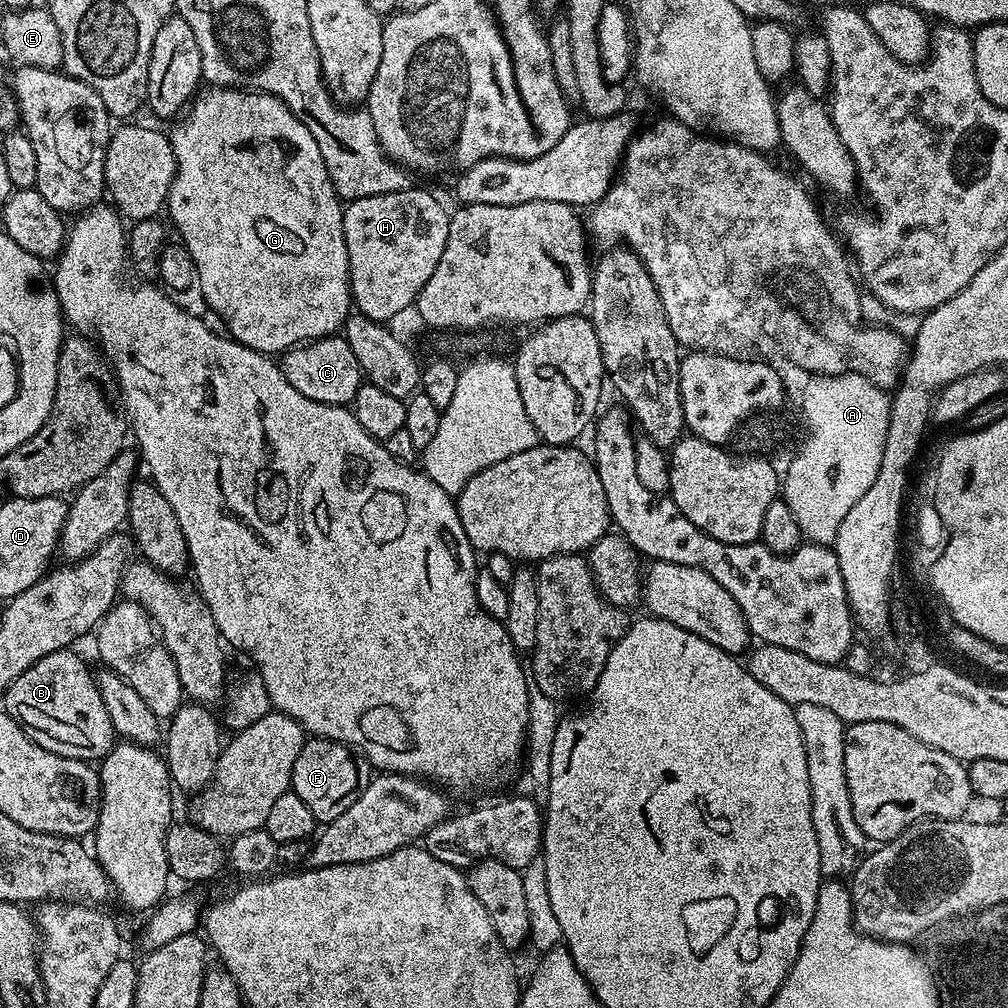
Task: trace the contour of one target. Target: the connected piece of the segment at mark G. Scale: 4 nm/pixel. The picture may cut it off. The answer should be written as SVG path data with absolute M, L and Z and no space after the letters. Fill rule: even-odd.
M205 87L176 122L172 132L170 131L176 159L176 177L168 191L167 219L170 224L172 219L173 226L180 231L179 239L184 249L188 251L190 258L194 258L198 289L200 288L201 294L204 295L205 302L228 323L227 335L250 350L265 354L283 354L297 344L307 344L308 341L320 340L323 336L337 335L354 308L350 286L350 262L346 254L344 237L344 208L326 170L326 162L322 162L322 150L318 150L318 142L314 142L314 134L310 134L310 130L306 130L300 119L276 96L271 96L269 92L239 88Z

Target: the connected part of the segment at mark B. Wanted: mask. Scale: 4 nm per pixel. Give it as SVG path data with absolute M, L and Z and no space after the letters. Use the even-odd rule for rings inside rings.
M63 648L54 654L46 654L26 674L19 676L7 692L3 693L3 711L20 721L21 728L28 733L29 738L38 742L46 750L71 760L85 762L99 762L112 751L118 737L114 726L110 722L110 713L106 710L106 702L102 702L102 694L96 685L93 669L88 669L88 664L76 653L76 650Z

